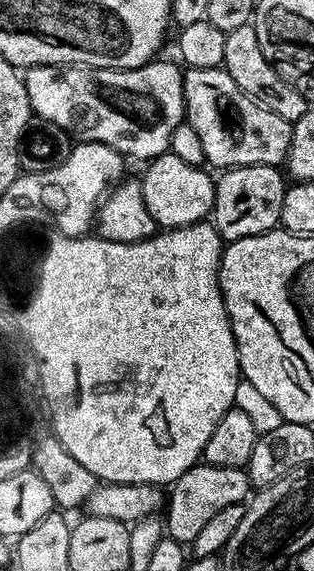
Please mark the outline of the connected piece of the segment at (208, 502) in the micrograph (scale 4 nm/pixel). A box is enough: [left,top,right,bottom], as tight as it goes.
[164,461,251,545]

